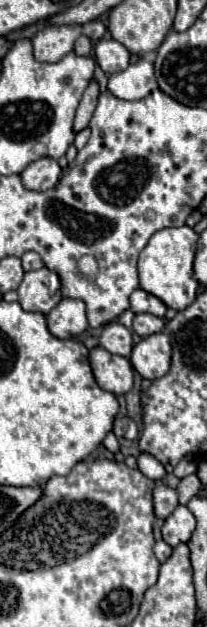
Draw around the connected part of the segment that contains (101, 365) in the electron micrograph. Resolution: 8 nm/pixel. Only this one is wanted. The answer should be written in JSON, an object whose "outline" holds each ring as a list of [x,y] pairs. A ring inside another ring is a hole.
{"outline":[[[102,346],[90,350],[90,366],[94,378],[102,390],[108,390],[116,396],[126,394],[132,388],[134,372],[130,360],[124,356],[114,356]]]}

